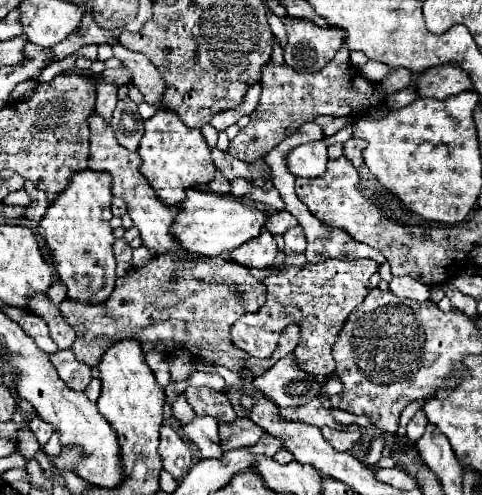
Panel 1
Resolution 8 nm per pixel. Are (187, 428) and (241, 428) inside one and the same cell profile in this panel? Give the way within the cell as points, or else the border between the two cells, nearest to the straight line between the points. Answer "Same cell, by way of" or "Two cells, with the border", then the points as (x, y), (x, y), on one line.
Two cells, with the border (219, 422), (218, 431), (220, 436), (220, 445), (222, 446), (222, 449), (225, 452)

